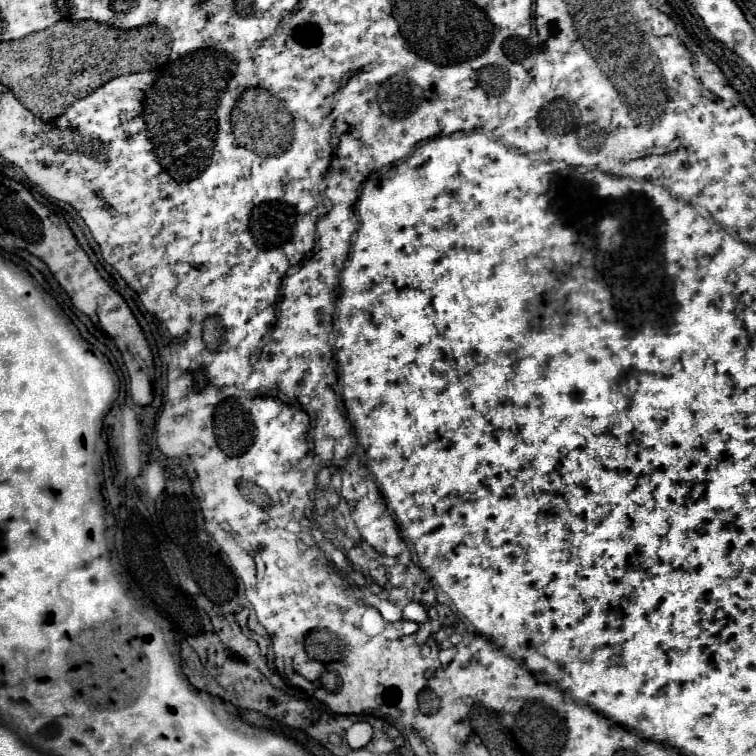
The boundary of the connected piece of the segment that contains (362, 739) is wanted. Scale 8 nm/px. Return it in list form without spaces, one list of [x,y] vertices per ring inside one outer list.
[[[356,722],[346,730],[346,740],[352,750],[364,748],[372,740],[372,726],[368,722]]]

